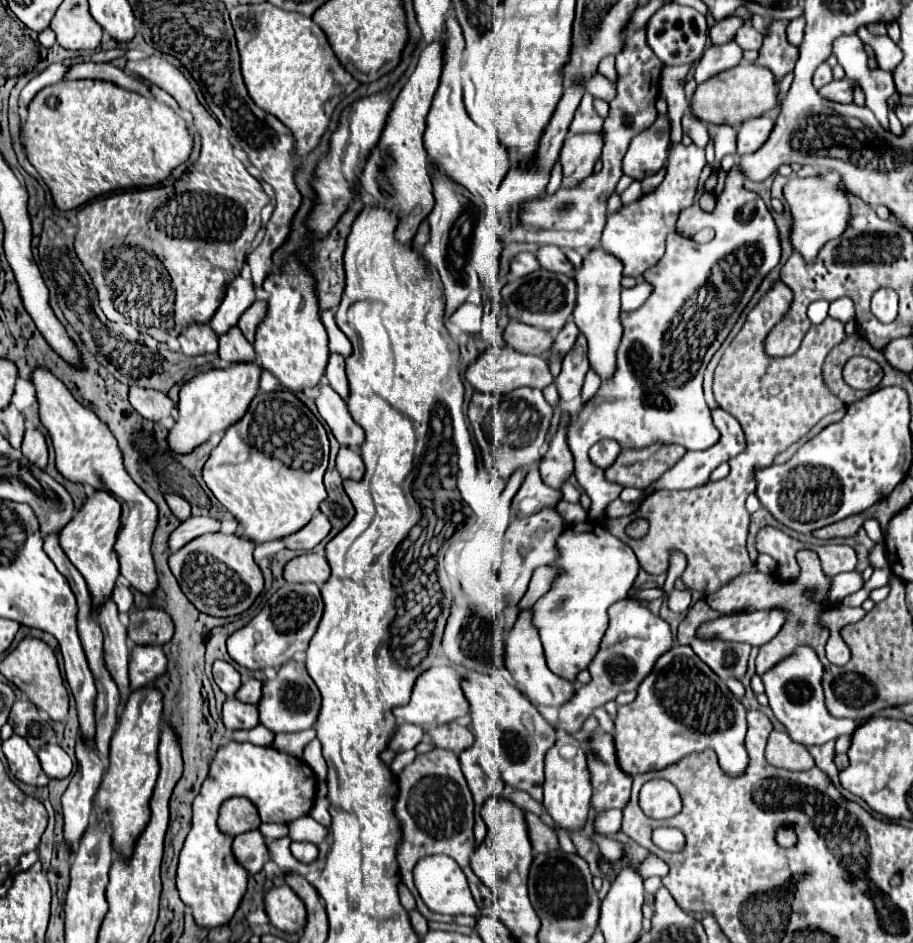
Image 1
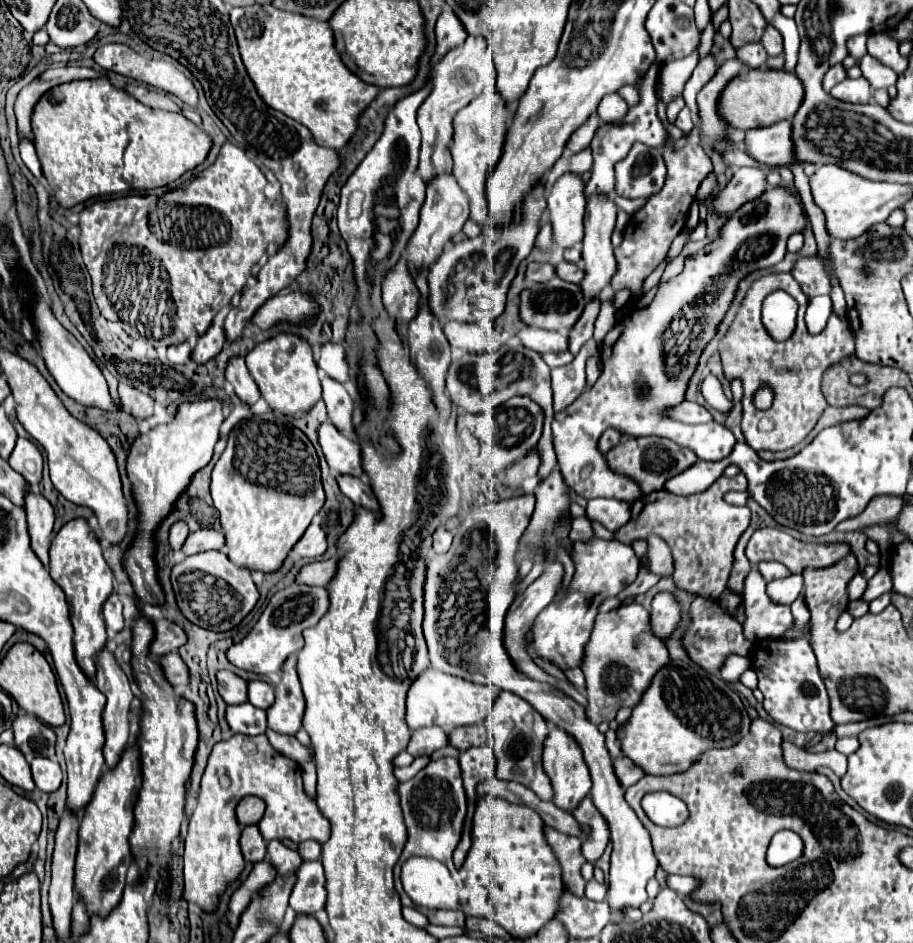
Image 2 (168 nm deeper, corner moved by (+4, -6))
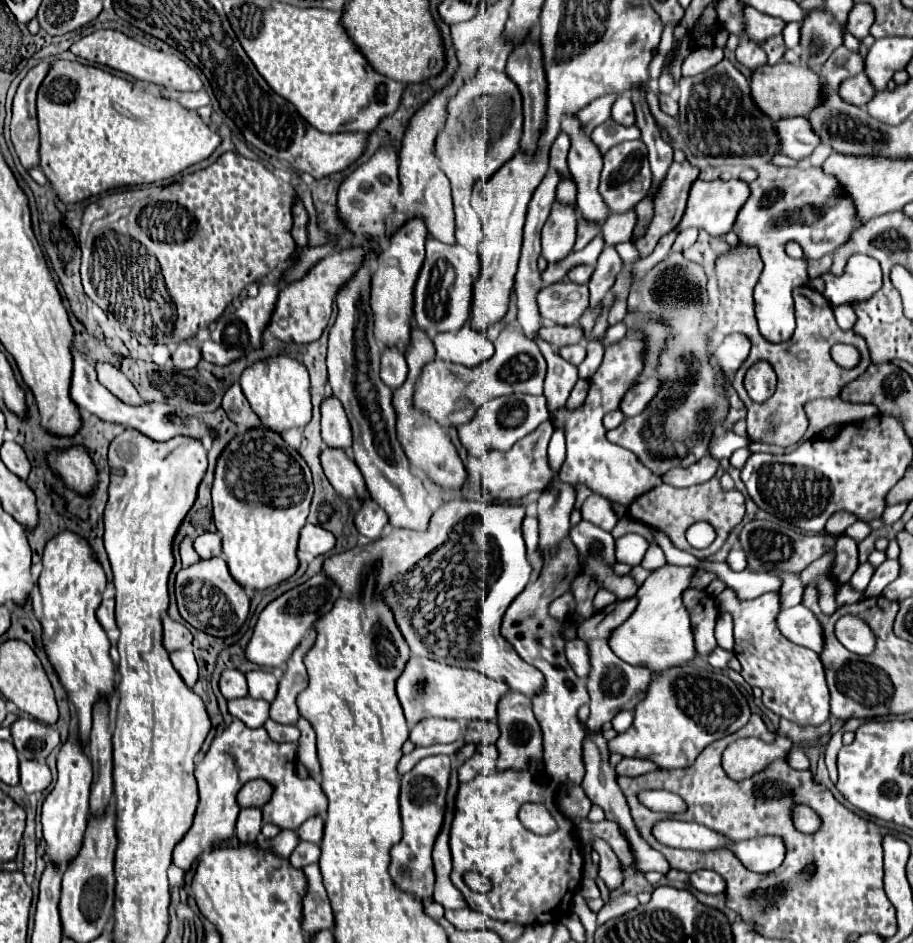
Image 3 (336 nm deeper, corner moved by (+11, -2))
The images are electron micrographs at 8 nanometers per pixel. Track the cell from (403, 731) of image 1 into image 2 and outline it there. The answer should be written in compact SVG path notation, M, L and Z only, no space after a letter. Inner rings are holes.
M425 727L411 733L407 753L413 757L419 755L431 755L435 749L441 749L447 745L447 735L441 727Z

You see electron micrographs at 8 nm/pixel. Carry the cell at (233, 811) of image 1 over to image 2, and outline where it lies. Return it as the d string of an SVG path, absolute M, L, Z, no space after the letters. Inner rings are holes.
M245 797L239 801L235 809L235 817L241 827L257 825L263 817L263 811L265 811L265 803L259 797Z

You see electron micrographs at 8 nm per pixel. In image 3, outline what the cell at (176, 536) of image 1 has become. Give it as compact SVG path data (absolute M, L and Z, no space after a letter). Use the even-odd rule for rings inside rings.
M204 533L194 541L194 549L202 559L222 557L222 539L218 533Z

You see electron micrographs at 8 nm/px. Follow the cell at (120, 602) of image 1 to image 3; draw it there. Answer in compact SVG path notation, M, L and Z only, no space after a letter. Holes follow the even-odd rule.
M104 599L100 609L98 609L98 621L100 625L108 631L108 629L116 629L116 621L114 621L114 601L112 599Z

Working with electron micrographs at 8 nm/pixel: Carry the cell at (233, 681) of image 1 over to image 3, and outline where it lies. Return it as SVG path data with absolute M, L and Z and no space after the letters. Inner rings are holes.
M226 669L220 677L220 691L226 699L240 699L248 695L248 685L244 673L238 669Z

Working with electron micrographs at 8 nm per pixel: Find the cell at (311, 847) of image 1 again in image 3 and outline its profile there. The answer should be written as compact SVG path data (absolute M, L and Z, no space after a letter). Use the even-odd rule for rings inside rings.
M316 815L316 817L310 817L306 819L300 827L298 827L298 837L302 841L310 841L310 843L320 843L322 841L322 829L324 829L324 821Z

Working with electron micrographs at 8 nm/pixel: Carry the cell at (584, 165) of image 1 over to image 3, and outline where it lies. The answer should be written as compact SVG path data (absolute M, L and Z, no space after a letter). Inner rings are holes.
M552 205L552 213L542 231L542 257L548 263L570 255L576 239L576 211L570 205Z

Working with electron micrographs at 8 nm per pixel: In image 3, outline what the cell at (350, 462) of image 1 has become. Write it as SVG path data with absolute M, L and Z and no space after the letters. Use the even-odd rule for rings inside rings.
M368 499L368 503L364 507L360 507L360 511L356 513L356 529L360 531L360 535L368 537L368 539L378 539L384 531L384 527L388 525L388 515L384 509L376 507L376 503L372 503L372 499Z

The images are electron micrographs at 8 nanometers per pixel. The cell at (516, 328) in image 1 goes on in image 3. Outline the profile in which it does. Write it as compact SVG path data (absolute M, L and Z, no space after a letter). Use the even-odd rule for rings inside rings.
M546 325L538 331L538 335L542 339L546 339L548 343L552 343L554 347L564 347L564 345L574 345L580 343L584 339L584 331L578 325L570 325L570 327L562 327L562 325Z

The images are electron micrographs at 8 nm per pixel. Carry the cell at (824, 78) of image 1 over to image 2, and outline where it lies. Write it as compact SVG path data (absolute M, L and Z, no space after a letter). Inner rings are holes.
M839 63L839 65L833 65L833 67L825 73L825 77L823 77L823 89L829 91L829 89L835 87L837 83L841 83L845 77L847 77L847 75L845 75L845 69L841 67L841 63Z

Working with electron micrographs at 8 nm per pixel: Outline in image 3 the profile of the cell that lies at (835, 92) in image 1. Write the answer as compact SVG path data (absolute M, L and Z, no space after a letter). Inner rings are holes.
M860 73L860 75L852 77L852 79L846 79L846 81L840 85L838 93L840 93L840 97L842 97L844 101L848 101L848 103L852 103L852 105L858 105L858 107L864 107L864 105L874 97L876 89L874 89L874 85L870 83L868 75L866 75L866 73Z

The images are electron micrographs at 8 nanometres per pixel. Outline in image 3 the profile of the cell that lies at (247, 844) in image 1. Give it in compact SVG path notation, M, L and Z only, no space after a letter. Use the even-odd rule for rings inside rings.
M244 807L240 809L238 823L236 823L236 837L242 843L252 843L260 835L262 827L262 811L256 807Z

